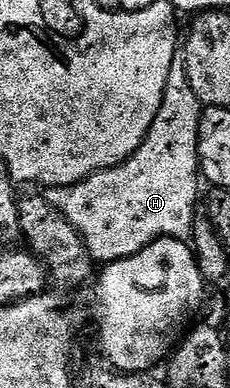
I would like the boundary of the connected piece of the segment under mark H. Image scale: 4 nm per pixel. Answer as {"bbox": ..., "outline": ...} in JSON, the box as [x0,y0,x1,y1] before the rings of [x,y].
{"bbox":[46,54,203,264],"outline":[[[177,54],[169,66],[161,110],[157,110],[157,118],[153,118],[153,126],[138,150],[117,166],[46,193],[47,203],[79,231],[92,261],[111,264],[137,254],[154,240],[187,240],[192,235],[197,219],[195,199],[201,185],[199,120],[203,109],[193,94],[185,58]]]}

